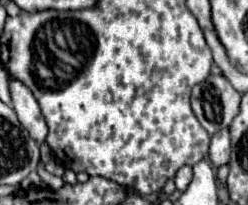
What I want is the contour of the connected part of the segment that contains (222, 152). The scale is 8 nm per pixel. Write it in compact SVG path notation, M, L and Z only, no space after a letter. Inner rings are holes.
M229 128L219 130L219 132L211 138L209 158L211 158L211 164L213 164L215 168L219 168L221 164L227 164L227 162L229 162L229 144L231 144Z

